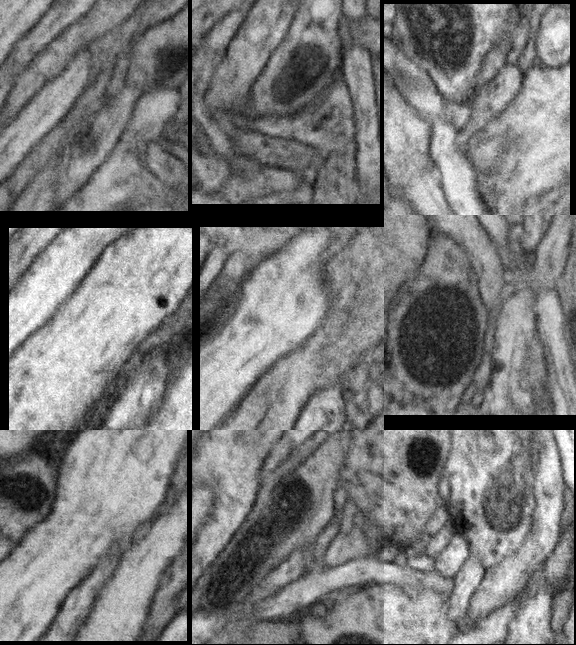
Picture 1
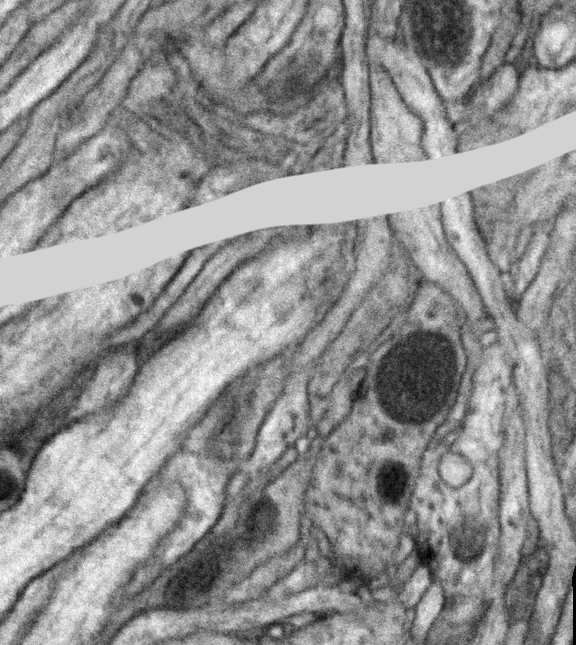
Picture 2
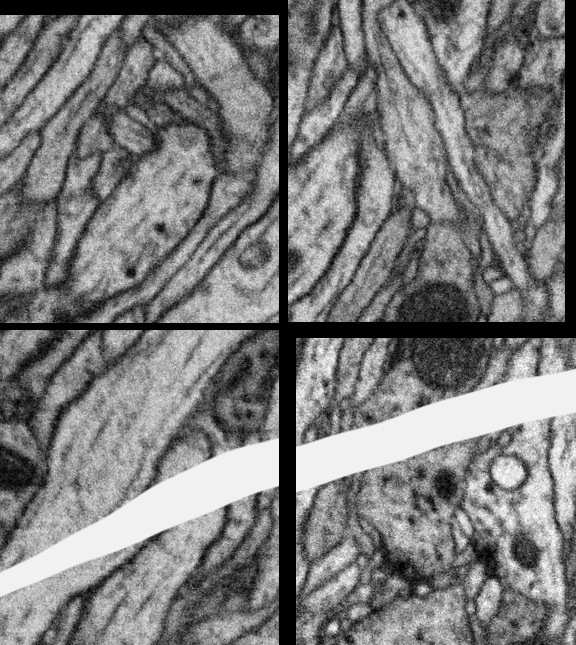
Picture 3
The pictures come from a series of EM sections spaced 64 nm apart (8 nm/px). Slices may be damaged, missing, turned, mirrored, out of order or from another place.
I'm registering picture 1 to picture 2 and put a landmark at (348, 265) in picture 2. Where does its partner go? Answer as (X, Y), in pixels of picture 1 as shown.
(364, 242)

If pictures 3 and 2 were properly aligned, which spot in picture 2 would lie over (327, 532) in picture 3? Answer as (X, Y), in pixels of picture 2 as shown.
(275, 532)

